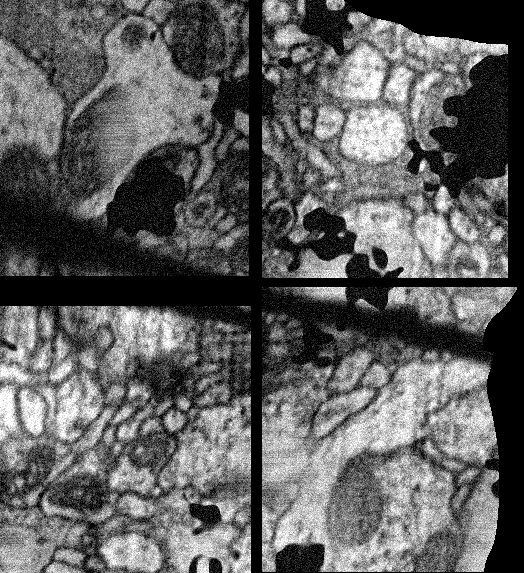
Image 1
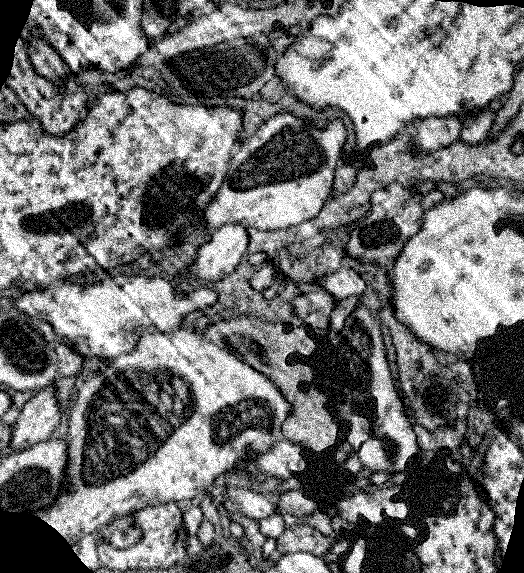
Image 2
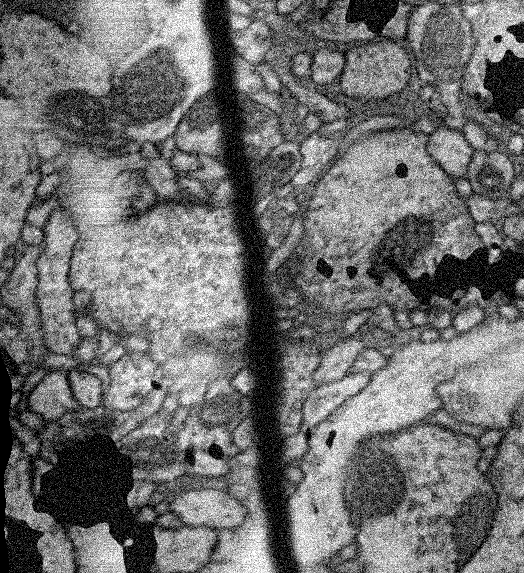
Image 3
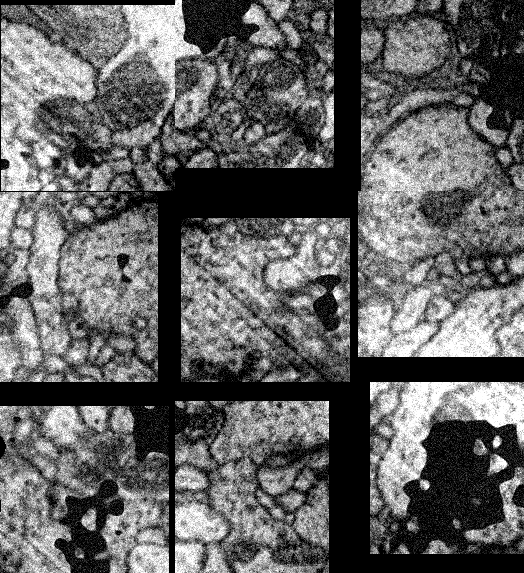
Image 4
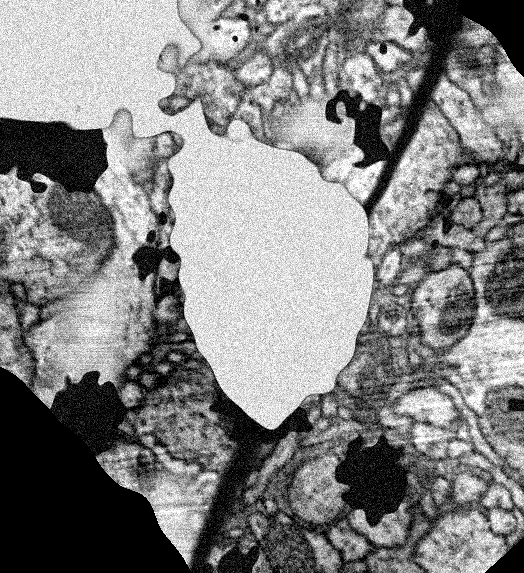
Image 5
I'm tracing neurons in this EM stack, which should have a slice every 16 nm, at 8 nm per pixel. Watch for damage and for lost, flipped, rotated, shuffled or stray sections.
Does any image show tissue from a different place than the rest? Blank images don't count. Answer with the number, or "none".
2

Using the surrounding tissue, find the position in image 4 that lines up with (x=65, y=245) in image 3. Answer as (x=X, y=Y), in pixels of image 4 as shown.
(x=54, y=248)

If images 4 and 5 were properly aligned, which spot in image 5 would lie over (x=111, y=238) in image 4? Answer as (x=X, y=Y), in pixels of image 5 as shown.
(x=427, y=173)

